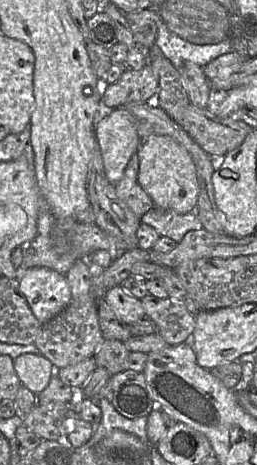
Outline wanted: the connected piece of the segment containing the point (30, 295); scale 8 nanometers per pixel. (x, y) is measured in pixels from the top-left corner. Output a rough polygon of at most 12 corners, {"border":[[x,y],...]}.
{"border":[[22,272],[20,291],[46,324],[72,301],[66,276]]}

